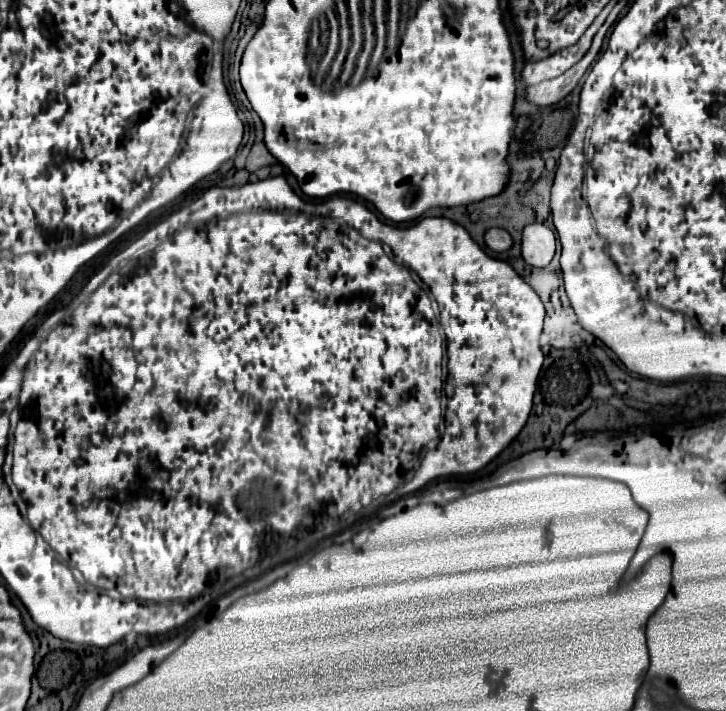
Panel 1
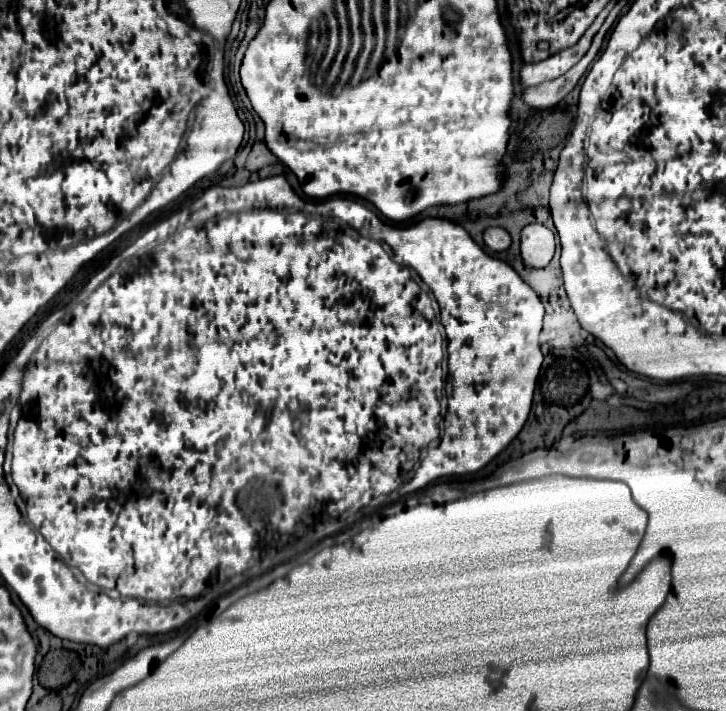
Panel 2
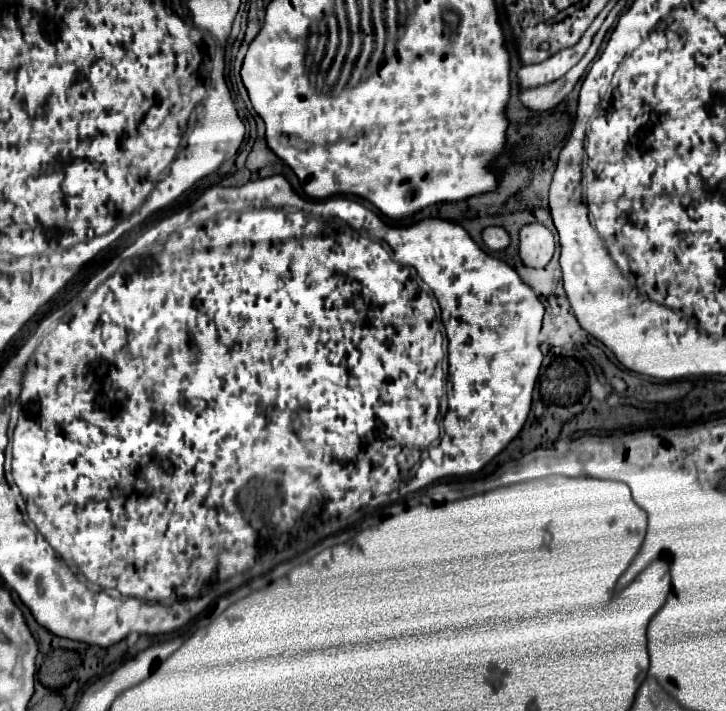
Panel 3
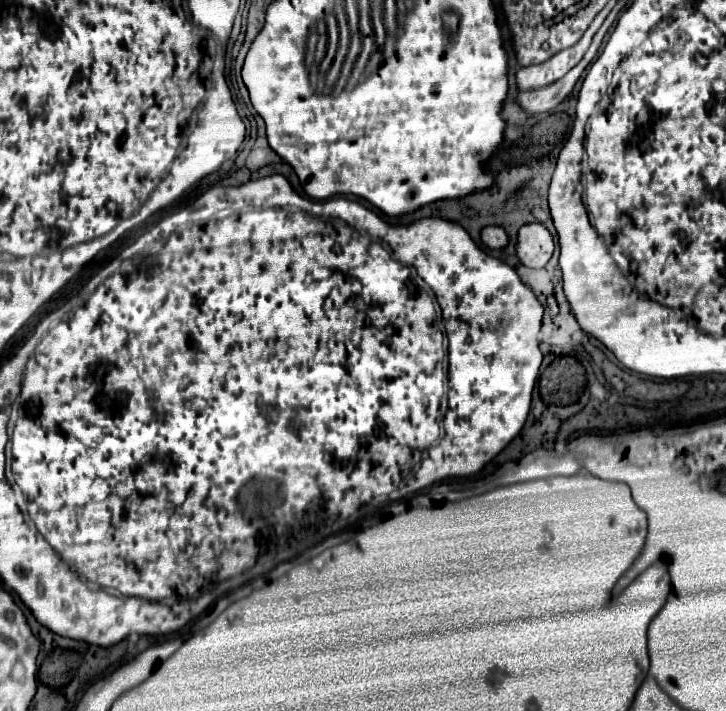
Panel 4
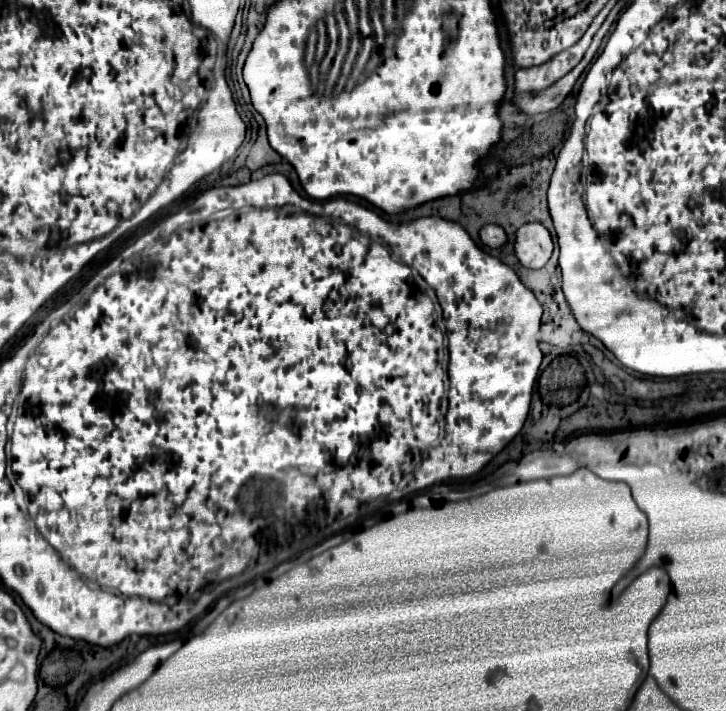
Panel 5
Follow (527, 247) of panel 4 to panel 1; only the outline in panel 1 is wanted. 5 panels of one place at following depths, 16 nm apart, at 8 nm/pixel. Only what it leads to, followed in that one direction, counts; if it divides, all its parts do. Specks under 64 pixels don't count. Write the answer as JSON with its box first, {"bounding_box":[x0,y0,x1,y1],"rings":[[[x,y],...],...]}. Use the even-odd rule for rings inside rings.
{"bounding_box":[522,224,556,268],"rings":[[[528,224],[522,232],[522,258],[526,264],[542,268],[548,266],[556,252],[554,232],[544,224]]]}

